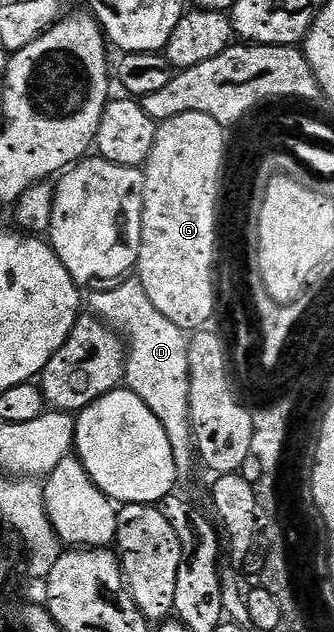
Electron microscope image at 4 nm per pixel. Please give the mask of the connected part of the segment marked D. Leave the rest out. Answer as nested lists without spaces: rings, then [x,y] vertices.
[[[126,278],[120,283],[113,285],[110,290],[105,288],[93,291],[88,304],[92,306],[91,311],[98,315],[105,323],[110,325],[119,335],[126,337],[127,360],[125,387],[133,391],[142,402],[154,412],[154,416],[160,420],[162,428],[170,440],[176,466],[176,479],[184,484],[188,481],[196,465],[196,449],[194,447],[193,432],[190,426],[190,367],[188,366],[188,354],[190,353],[189,339],[187,333],[182,328],[176,326],[174,322],[165,318],[148,298],[147,291],[137,278]]]

